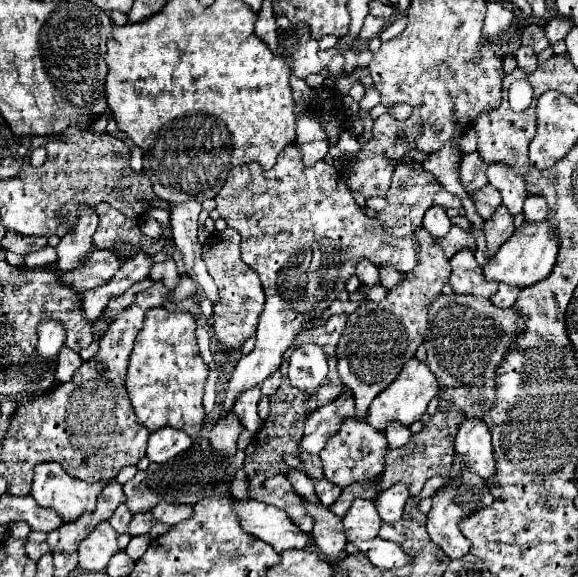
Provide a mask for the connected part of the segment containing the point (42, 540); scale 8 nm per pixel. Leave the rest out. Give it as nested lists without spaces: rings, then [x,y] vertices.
[[[31,531],[29,537],[27,537],[27,543],[25,543],[25,553],[27,553],[33,561],[39,561],[41,555],[45,555],[47,551],[49,551],[49,545],[47,545],[47,533]]]

